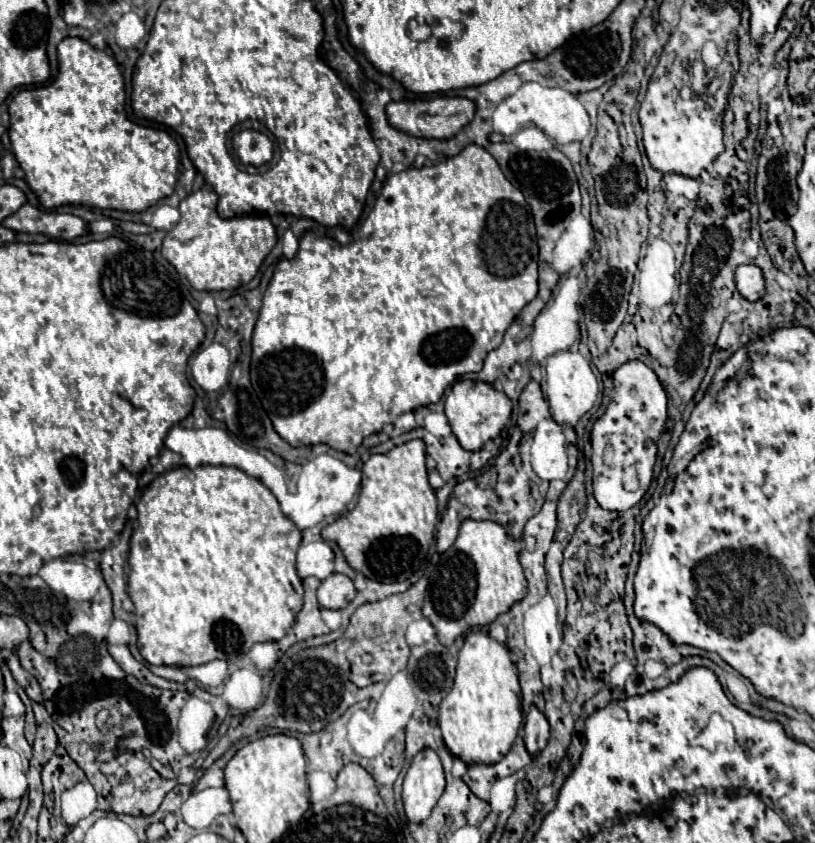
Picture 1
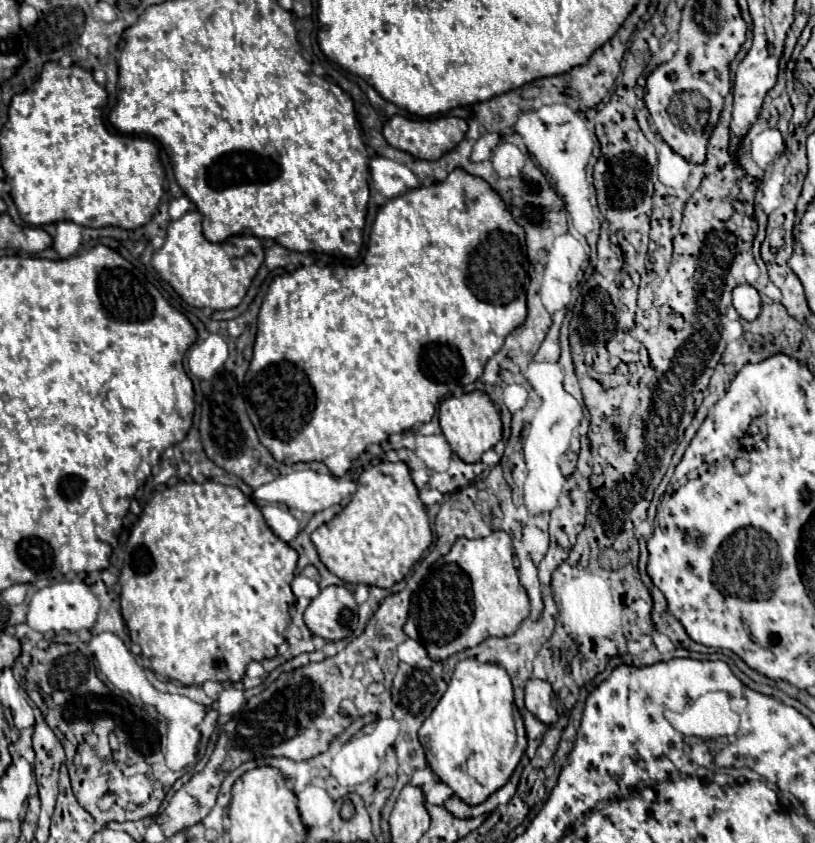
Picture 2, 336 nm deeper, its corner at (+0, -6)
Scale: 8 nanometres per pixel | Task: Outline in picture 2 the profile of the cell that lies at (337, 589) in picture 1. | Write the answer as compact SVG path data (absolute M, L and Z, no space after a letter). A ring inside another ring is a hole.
M344 586L322 588L308 604L304 624L314 636L324 640L344 640L358 628L358 604Z

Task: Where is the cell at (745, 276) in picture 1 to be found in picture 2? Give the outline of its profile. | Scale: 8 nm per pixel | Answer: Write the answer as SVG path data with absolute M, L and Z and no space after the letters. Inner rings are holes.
M748 284L738 286L732 292L732 296L734 296L734 308L740 314L740 318L744 318L748 322L758 318L758 314L760 314L760 294L752 286L748 286Z

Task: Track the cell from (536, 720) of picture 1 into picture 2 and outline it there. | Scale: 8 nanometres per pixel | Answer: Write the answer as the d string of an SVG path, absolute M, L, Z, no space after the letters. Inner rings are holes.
M530 678L526 682L526 708L532 714L536 714L536 718L540 718L540 722L550 726L558 720L556 704L558 704L558 696L552 690L548 680Z

